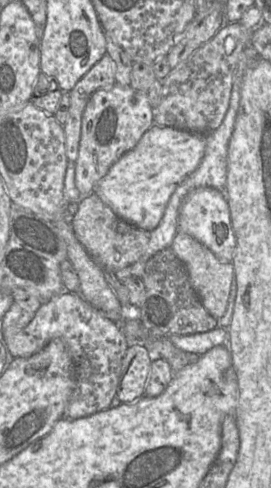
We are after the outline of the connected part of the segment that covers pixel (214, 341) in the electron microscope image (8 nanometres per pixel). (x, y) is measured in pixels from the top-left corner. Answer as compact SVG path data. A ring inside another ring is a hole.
M233 276L232 296L228 300L227 309L225 314L217 319L218 326L208 332L202 332L192 335L171 335L168 340L180 350L186 353L194 353L196 355L203 355L213 347L218 345L226 345L227 342L227 329L230 326L234 304L237 294L237 284Z

